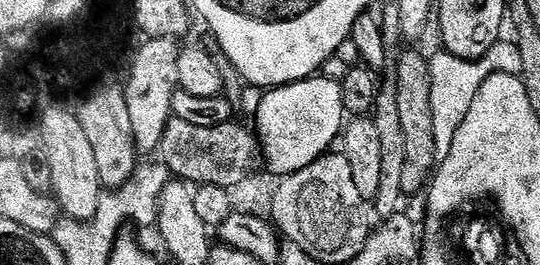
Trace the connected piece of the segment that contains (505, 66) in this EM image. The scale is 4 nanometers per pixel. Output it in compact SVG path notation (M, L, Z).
M499 41L479 59L461 59L442 49L439 55L431 54L428 62L432 81L432 137L436 139L436 160L440 161L448 157L452 137L456 137L456 129L464 125L464 117L468 117L468 109L472 109L472 101L476 101L476 93L480 93L480 85L484 85L488 76L496 73L521 76L520 49L517 42Z

